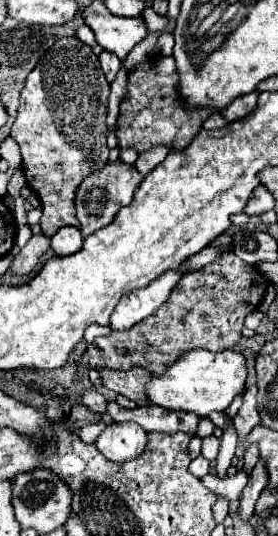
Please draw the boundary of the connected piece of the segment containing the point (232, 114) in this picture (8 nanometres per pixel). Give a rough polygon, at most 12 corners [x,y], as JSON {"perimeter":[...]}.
{"perimeter":[[258,91],[236,97],[220,111],[226,121],[242,119],[254,109]]}

